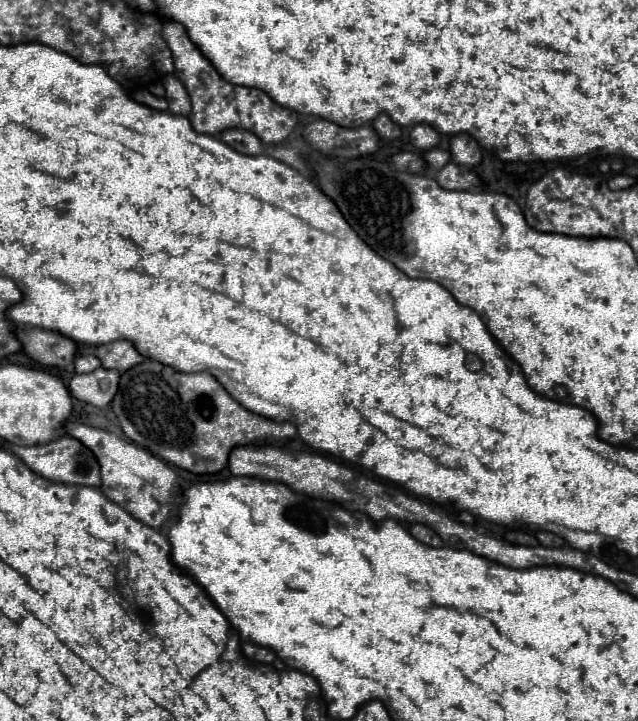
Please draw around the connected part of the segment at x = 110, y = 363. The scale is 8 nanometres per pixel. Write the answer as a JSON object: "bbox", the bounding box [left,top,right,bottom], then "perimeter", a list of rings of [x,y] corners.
{"bbox":[95,339,143,373],"perimeter":[[[127,339],[99,345],[95,355],[101,359],[101,365],[105,369],[117,369],[121,373],[129,371],[129,367],[135,367],[143,359],[143,355],[137,351],[137,347],[133,347],[133,343],[129,343]]]}

